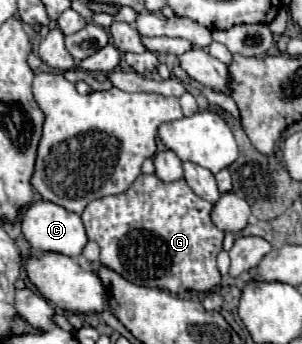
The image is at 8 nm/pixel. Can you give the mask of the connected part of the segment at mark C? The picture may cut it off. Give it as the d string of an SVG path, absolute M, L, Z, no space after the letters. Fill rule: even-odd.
M45 199L31 203L21 217L21 229L25 239L31 243L33 249L39 251L53 251L53 253L61 253L61 255L69 255L69 257L77 257L85 243L87 243L87 235L83 229L83 221L79 215L63 209L57 203L49 203Z

